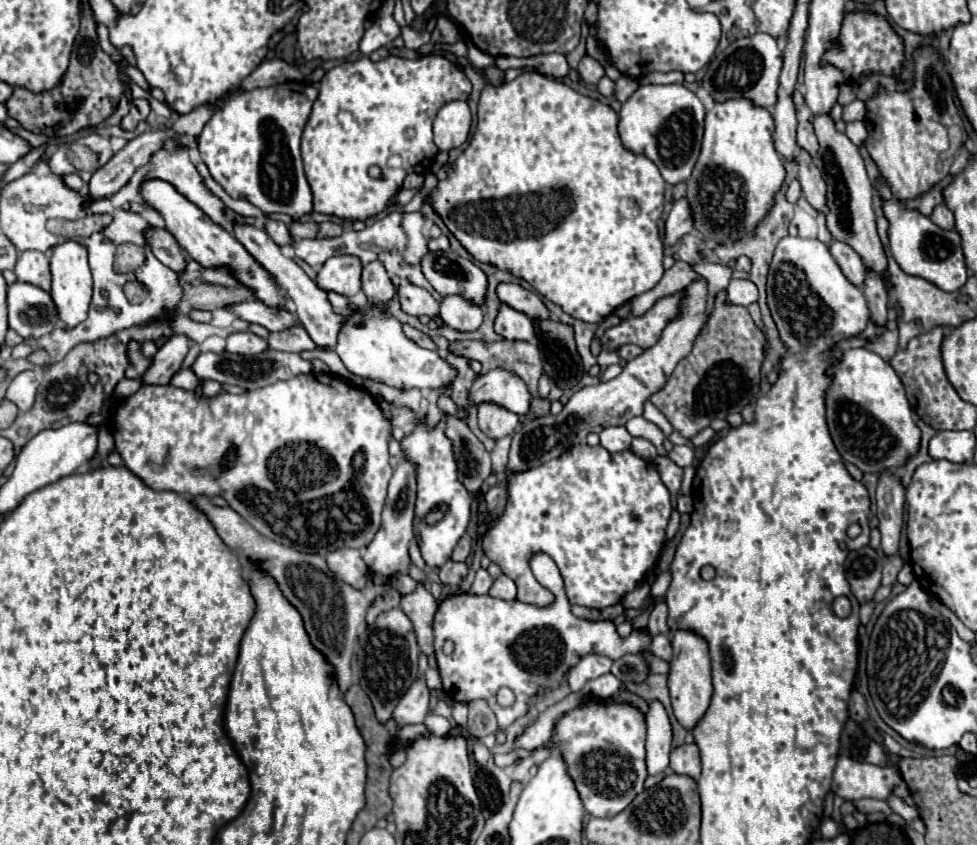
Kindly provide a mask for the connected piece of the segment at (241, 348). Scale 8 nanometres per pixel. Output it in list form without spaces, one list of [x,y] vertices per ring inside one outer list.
[[[233,333],[227,337],[227,351],[229,353],[257,355],[267,349],[269,349],[269,345],[265,343],[265,339],[253,335],[253,333]]]

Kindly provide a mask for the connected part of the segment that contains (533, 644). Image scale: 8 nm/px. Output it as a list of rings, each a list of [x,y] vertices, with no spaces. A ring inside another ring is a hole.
[[[537,553],[529,557],[529,567],[535,579],[553,593],[555,601],[547,607],[537,607],[521,601],[495,599],[491,595],[459,593],[443,599],[433,619],[435,633],[435,653],[443,689],[451,699],[469,703],[473,699],[485,699],[497,715],[499,727],[507,727],[517,717],[525,715],[527,701],[541,689],[557,687],[567,671],[587,653],[607,655],[619,659],[621,655],[645,651],[653,639],[649,629],[635,629],[631,635],[621,637],[613,621],[587,621],[571,613],[567,601],[561,573],[555,561]],[[445,641],[455,643],[451,655],[443,653]],[[499,687],[509,687],[515,693],[515,703],[511,707],[501,707],[497,703]]]

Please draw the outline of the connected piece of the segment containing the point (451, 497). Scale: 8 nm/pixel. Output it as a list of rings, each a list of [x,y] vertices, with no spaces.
[[[425,421],[415,429],[413,435],[405,437],[401,443],[409,461],[417,465],[417,503],[415,503],[415,539],[419,543],[421,555],[427,567],[435,569],[445,565],[451,557],[453,547],[465,533],[471,515],[471,497],[457,479],[457,463],[453,459],[451,441],[443,435],[443,421],[429,431]]]

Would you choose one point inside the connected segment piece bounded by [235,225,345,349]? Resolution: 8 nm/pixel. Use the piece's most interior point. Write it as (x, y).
(316, 313)

